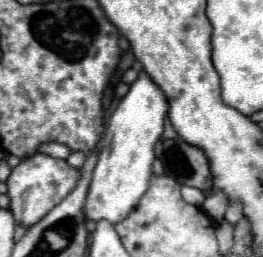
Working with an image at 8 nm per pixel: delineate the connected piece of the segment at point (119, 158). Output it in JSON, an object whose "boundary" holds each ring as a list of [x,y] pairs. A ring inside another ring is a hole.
{"boundary":[[[139,72],[139,78],[131,84],[125,98],[119,102],[117,110],[109,118],[99,160],[93,170],[89,194],[85,200],[85,216],[89,220],[105,218],[111,224],[127,218],[129,210],[137,206],[141,194],[145,194],[151,178],[151,166],[155,160],[155,144],[159,142],[167,118],[169,102],[165,92],[149,78],[147,72]]]}

